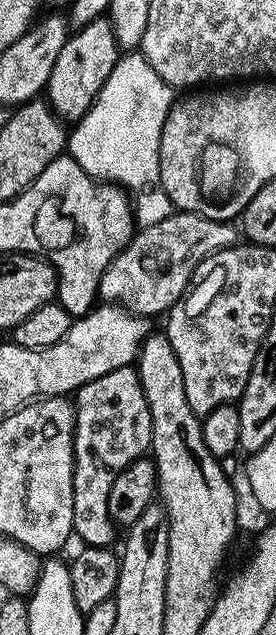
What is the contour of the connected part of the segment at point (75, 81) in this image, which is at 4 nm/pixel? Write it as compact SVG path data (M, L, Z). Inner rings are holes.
M99 16L93 22L70 32L63 43L63 51L59 51L59 59L55 59L55 67L51 67L47 86L48 105L62 122L76 123L92 107L103 83L117 66L118 56L115 31L108 16Z

